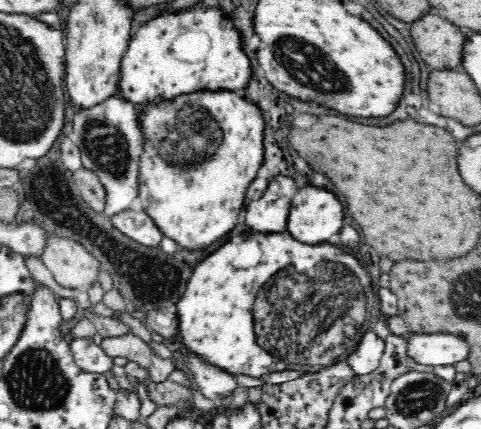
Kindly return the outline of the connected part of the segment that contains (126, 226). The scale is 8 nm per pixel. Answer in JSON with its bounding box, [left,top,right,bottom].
[109,209,162,248]

